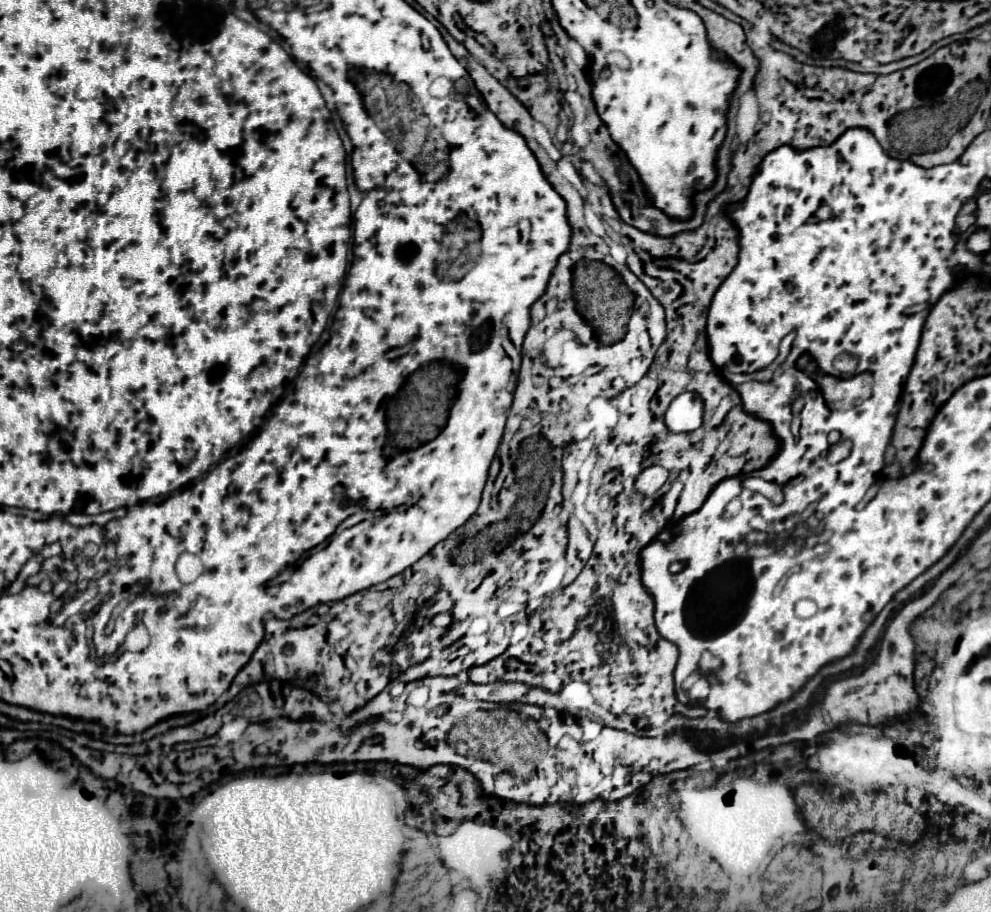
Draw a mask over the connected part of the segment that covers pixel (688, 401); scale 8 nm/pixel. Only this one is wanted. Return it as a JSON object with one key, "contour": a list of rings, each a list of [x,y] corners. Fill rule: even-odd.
{"contour":[[[694,392],[676,396],[666,410],[664,422],[672,432],[692,432],[702,424],[702,400]]]}

